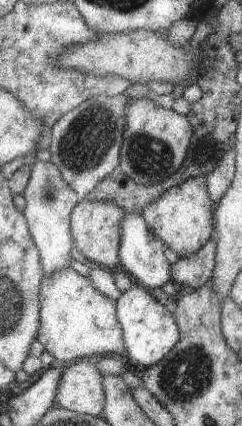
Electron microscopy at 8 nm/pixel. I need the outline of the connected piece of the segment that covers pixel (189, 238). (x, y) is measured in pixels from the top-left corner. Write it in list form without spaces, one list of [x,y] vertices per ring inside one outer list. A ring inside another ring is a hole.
[[[198,176],[185,179],[147,203],[141,211],[142,217],[150,231],[163,241],[179,258],[198,251],[205,241],[210,239],[213,231],[213,209],[215,205],[208,197],[205,177]]]

